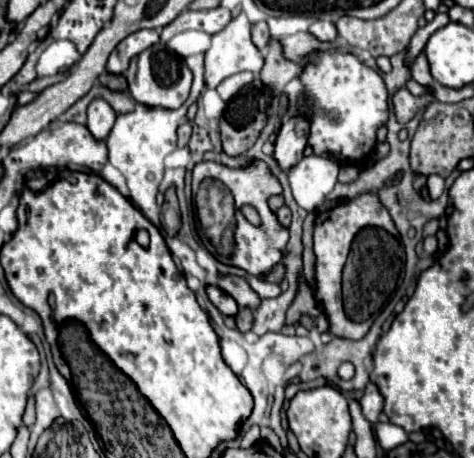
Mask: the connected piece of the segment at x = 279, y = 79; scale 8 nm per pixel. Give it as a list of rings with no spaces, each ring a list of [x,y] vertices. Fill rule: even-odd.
[[[270,38],[268,52],[264,56],[264,66],[260,72],[260,78],[264,84],[272,88],[274,94],[278,94],[288,80],[296,78],[302,72],[302,64],[286,60],[282,54],[282,44],[276,38]]]

